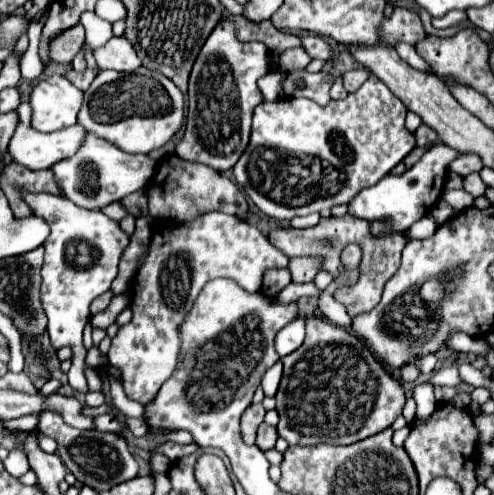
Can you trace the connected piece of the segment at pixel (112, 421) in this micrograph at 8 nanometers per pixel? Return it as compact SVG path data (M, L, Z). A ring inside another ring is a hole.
M99 415L99 417L93 419L93 423L95 423L95 429L97 429L97 431L113 431L113 433L121 433L119 421L117 421L115 417L111 417L111 415Z

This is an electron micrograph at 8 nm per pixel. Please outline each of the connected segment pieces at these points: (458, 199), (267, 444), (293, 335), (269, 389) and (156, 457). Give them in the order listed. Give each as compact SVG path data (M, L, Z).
M445 189L441 199L445 199L455 211L463 211L473 205L473 197L469 193L465 193L463 189Z
M261 423L261 427L257 429L257 441L255 441L255 445L261 451L267 451L267 449L275 447L275 441L277 441L277 429L271 427L271 425L267 425L267 423Z
M297 317L291 323L287 323L275 337L275 351L279 357L285 357L293 353L305 339L305 317Z
M277 361L277 363L263 375L261 387L263 387L263 391L265 391L267 397L275 397L277 387L279 387L279 381L281 381L281 371L283 371L283 365L281 365L281 361Z
M161 453L151 455L151 473L167 473L169 465L171 465L171 461L165 455L161 455Z

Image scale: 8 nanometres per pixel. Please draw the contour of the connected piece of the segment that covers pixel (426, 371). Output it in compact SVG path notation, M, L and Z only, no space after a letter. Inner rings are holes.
M430 354L421 358L421 360L416 361L416 364L419 368L421 368L421 376L417 378L417 380L413 383L413 386L412 384L404 385L406 394L408 394L409 391L413 390L414 387L419 383L426 382L433 376L432 372L435 370L435 367L438 364L438 358L434 354Z

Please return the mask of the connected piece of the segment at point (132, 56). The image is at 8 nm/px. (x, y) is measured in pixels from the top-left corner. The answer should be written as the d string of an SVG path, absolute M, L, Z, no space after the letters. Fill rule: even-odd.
M121 37L109 39L103 47L93 51L93 57L95 57L99 69L117 69L117 71L129 73L141 65L133 45Z

